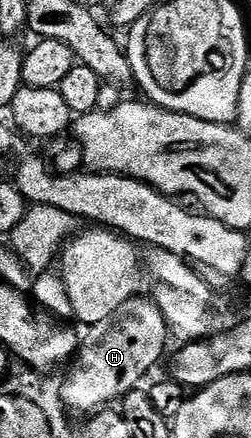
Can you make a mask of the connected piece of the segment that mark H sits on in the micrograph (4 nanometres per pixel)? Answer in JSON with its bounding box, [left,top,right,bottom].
[61,294,167,414]

